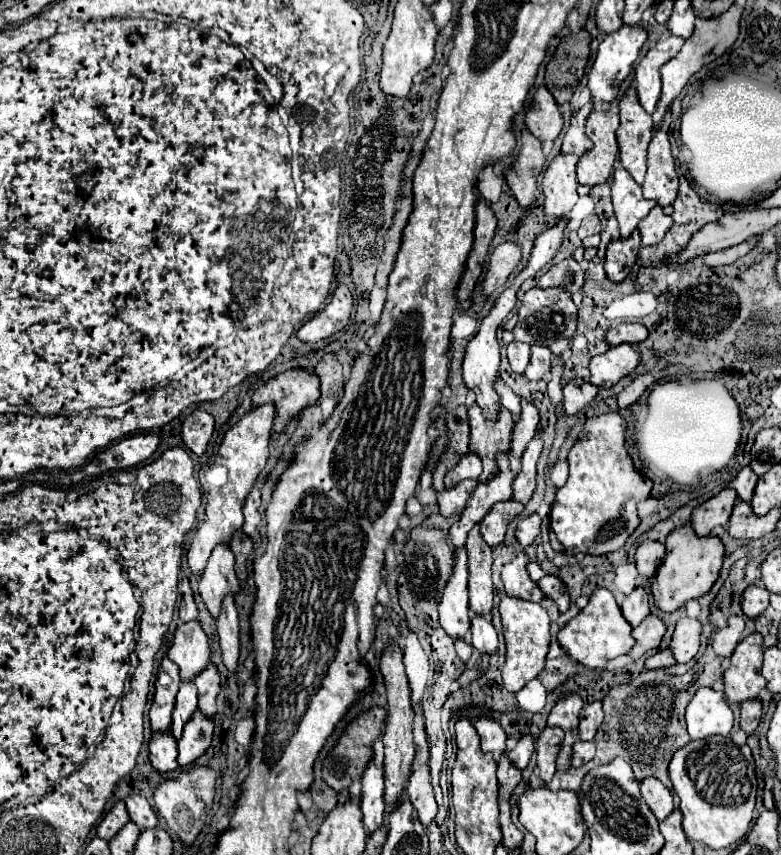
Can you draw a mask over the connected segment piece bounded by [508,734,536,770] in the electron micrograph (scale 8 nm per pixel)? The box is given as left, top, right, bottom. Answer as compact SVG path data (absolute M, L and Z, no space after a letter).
M526 734L526 736L522 736L522 738L518 740L516 748L508 752L510 760L512 760L520 770L524 770L524 768L528 766L528 760L530 760L530 756L532 756L532 752L534 752L534 742L536 742L536 736Z

